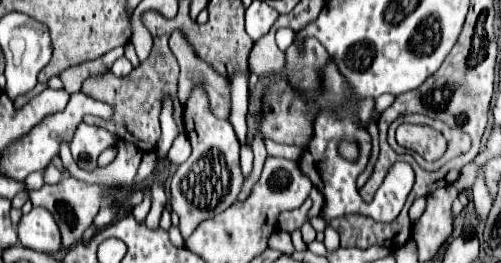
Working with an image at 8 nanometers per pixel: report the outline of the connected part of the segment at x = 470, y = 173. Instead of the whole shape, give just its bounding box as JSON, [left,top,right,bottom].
[459,165,477,191]

